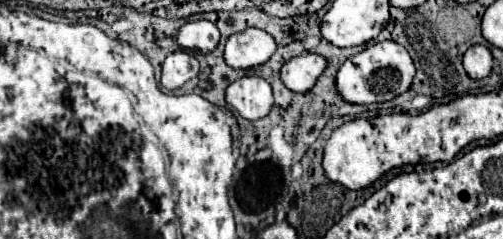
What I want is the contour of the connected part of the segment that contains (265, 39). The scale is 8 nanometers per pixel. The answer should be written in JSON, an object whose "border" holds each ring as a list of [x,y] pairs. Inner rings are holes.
{"border":[[[245,29],[233,33],[225,43],[225,63],[233,69],[257,67],[275,53],[275,39],[263,29]]]}

